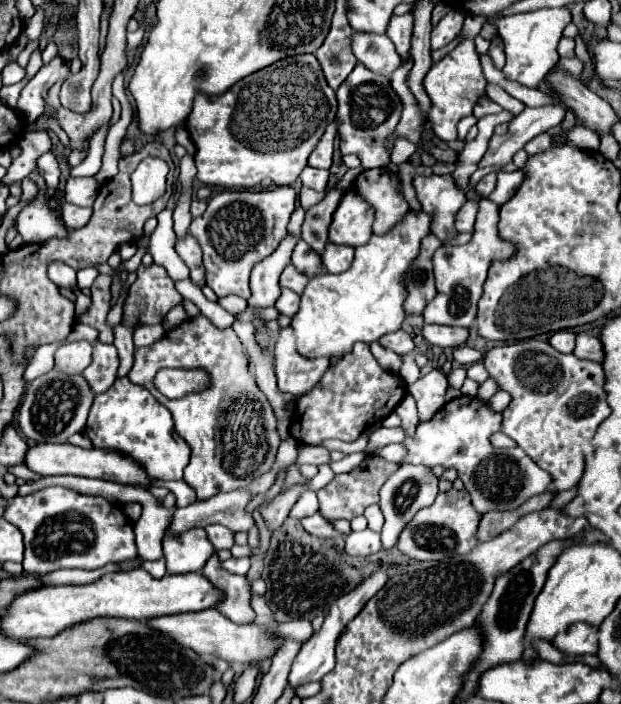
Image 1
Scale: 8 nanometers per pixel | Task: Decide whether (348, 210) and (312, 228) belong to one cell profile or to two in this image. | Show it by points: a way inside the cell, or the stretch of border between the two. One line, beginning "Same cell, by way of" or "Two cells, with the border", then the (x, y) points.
Two cells, with the border (329, 241), (329, 227), (332, 223), (334, 212), (336, 211), (336, 208), (338, 208), (338, 206), (341, 204), (345, 192)

